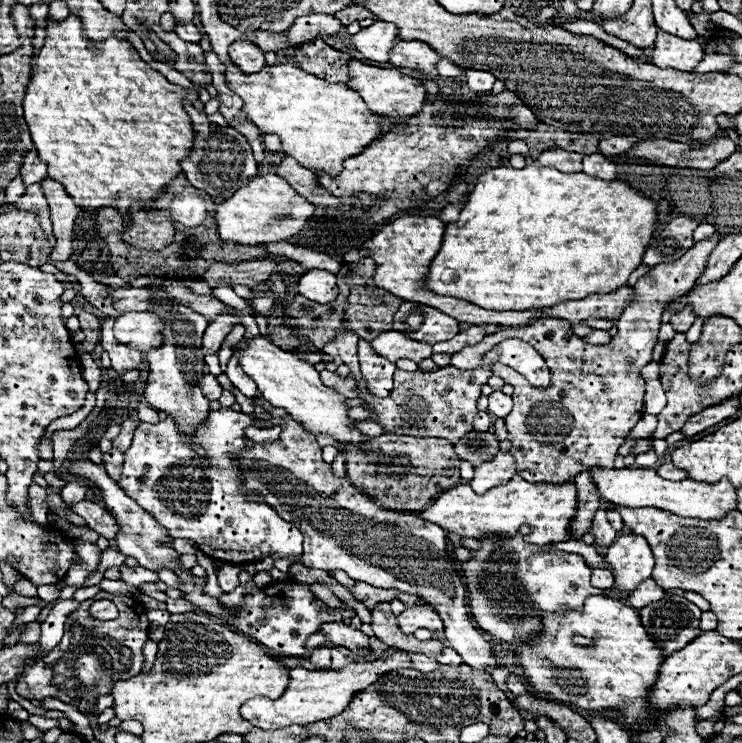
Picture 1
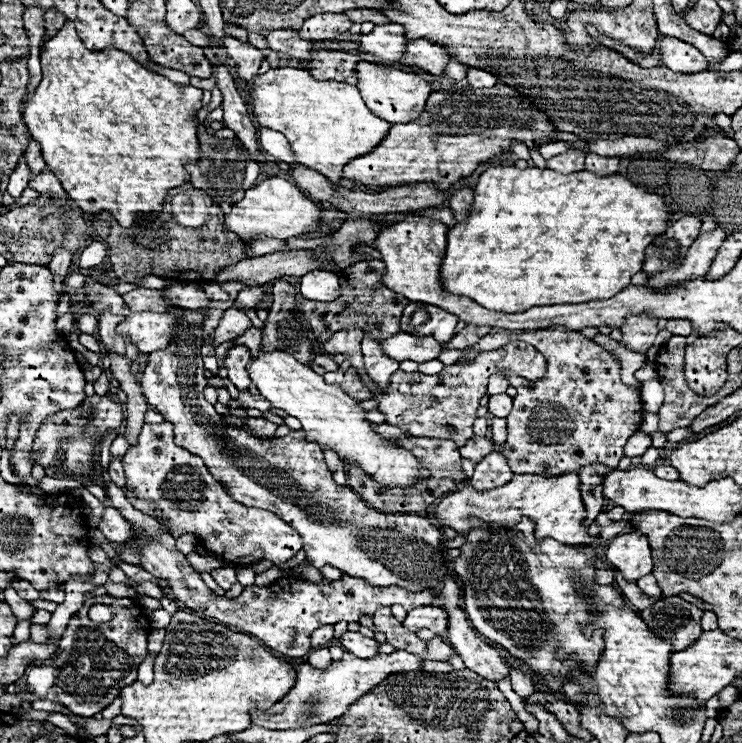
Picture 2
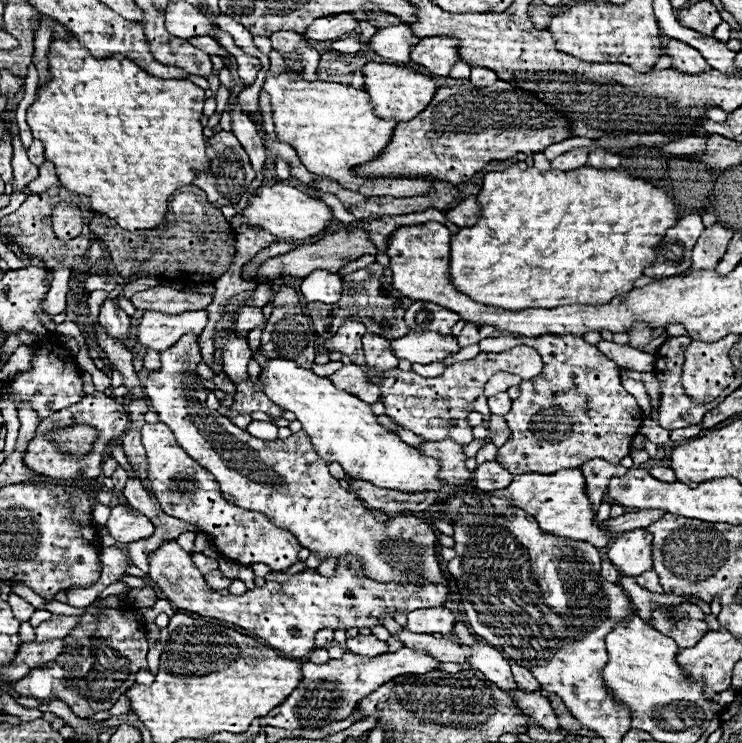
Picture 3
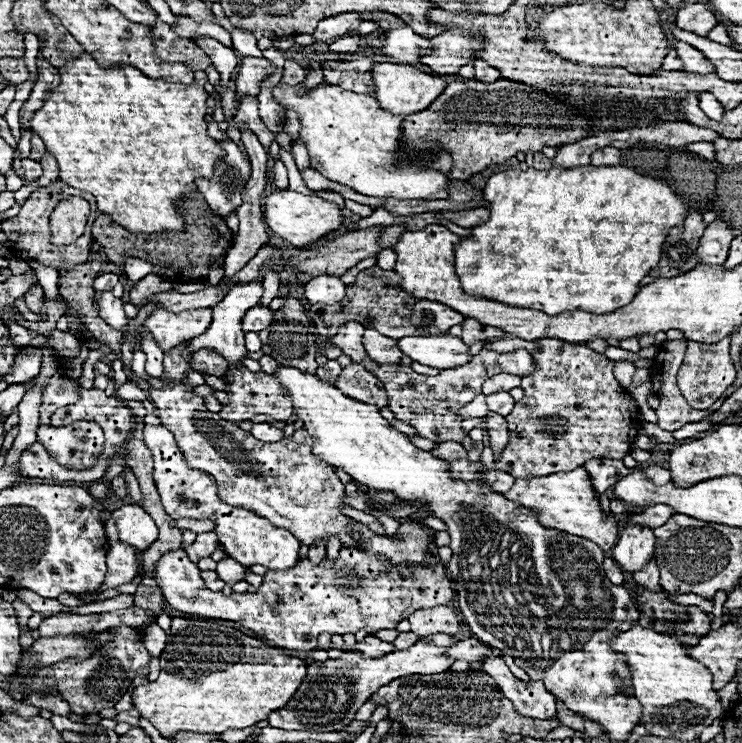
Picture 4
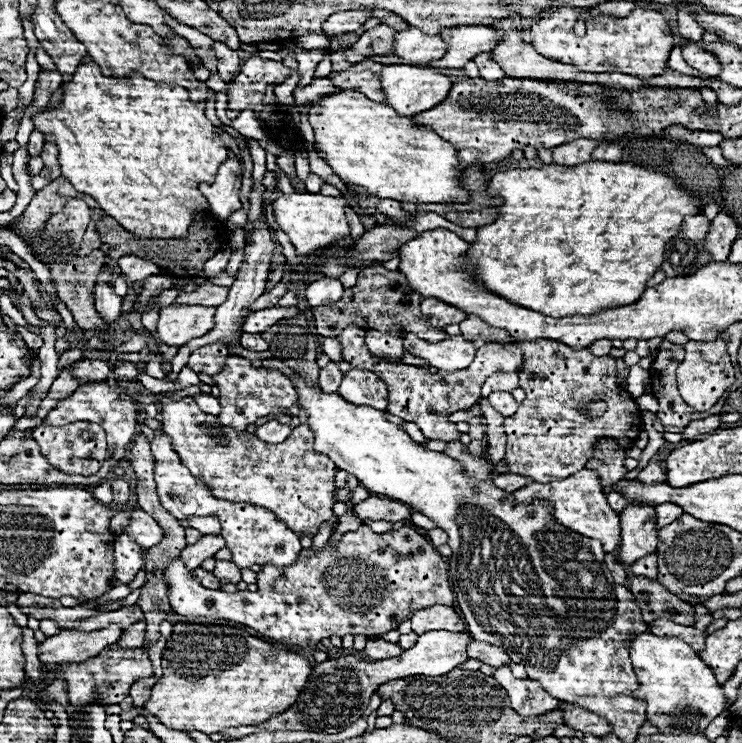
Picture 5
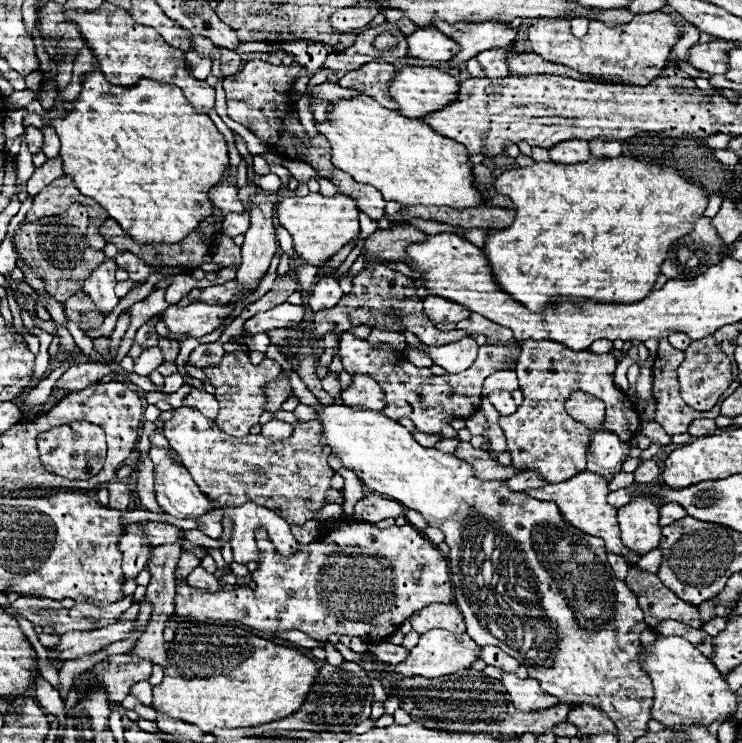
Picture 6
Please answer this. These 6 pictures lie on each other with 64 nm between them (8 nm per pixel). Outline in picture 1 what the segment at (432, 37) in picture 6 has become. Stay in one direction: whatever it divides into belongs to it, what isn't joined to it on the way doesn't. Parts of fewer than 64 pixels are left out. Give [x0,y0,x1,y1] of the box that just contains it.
[352,22,398,62]

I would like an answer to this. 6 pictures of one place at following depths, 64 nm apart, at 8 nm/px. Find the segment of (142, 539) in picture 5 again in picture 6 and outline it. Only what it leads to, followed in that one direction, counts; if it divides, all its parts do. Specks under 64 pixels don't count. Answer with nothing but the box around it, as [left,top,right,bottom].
[146,522,186,546]

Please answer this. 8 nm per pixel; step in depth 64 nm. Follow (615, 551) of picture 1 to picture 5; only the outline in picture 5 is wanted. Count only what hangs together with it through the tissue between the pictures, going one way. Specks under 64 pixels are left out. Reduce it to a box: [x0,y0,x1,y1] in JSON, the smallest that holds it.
[618,504,658,564]

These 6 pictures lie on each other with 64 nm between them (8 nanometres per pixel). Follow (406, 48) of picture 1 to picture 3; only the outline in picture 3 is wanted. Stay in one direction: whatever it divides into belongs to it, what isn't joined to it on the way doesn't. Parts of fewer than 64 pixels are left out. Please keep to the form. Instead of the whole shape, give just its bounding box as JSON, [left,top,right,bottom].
[412,36,460,76]

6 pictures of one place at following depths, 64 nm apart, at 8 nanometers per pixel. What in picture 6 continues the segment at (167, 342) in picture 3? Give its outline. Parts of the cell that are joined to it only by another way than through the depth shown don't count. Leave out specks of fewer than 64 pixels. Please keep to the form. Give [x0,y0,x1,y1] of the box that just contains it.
[162,302,232,340]

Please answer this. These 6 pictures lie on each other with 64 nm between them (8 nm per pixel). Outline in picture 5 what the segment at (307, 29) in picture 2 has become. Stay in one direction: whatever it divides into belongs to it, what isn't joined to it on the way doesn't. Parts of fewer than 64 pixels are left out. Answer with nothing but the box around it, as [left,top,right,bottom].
[322,10,372,36]

